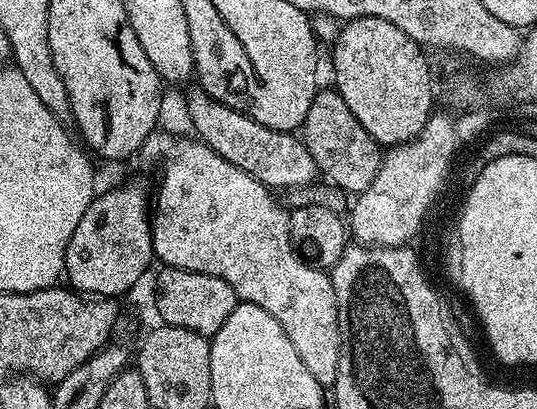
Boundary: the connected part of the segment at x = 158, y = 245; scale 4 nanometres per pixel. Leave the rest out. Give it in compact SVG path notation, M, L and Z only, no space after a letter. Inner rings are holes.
M162 130L149 135L141 150L141 154L150 159L157 155L170 159L158 183L158 196L152 199L150 232L155 260L168 267L208 273L228 281L241 302L260 305L264 313L272 313L272 317L280 321L284 333L288 333L288 341L296 345L296 353L300 353L300 361L304 361L308 373L320 381L323 389L333 388L340 353L344 350L344 331L338 321L336 293L329 274L306 262L295 249L290 239L290 211L274 200L275 192L271 188L256 181L256 177L248 177L244 169L236 169L236 165L224 161L224 157L208 149L208 145L197 138L181 139Z

